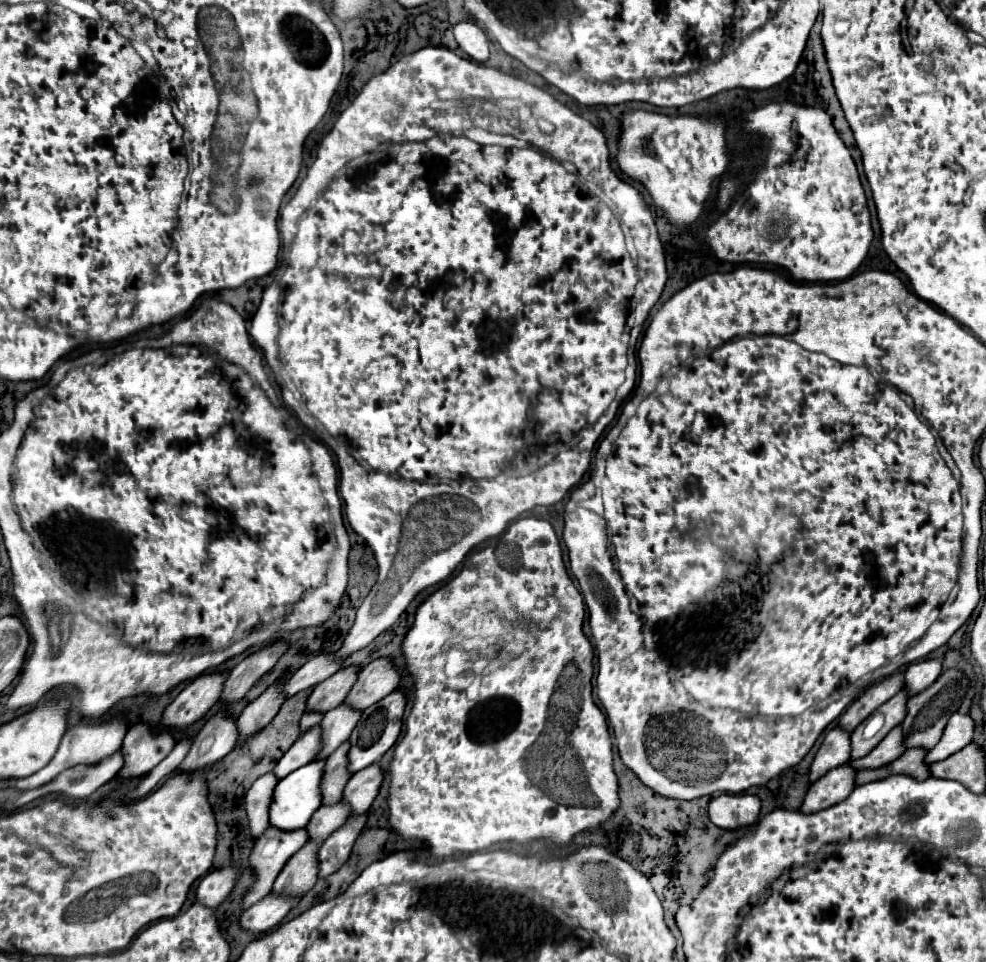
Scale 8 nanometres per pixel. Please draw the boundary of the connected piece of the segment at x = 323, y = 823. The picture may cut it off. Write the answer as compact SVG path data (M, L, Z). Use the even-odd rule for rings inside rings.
M335 802L335 806L321 806L307 824L309 838L325 842L325 838L333 830L337 830L345 820L347 820L347 806L343 806L343 802Z

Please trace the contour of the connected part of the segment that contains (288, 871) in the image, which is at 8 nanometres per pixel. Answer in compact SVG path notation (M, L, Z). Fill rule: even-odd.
M307 842L303 850L297 850L293 858L287 860L287 866L283 866L273 890L295 894L311 890L317 882L315 870L319 868L319 858L315 858L315 854L319 854L319 846L315 846L315 842Z

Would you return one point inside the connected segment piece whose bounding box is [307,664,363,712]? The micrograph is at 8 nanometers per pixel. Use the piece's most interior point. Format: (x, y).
(330, 693)

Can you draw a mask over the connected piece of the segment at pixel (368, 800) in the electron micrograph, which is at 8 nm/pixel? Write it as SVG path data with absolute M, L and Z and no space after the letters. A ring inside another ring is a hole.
M377 762L359 770L359 774L353 774L343 792L343 800L351 804L351 814L367 812L373 800L377 798L381 784L383 784L383 770Z

